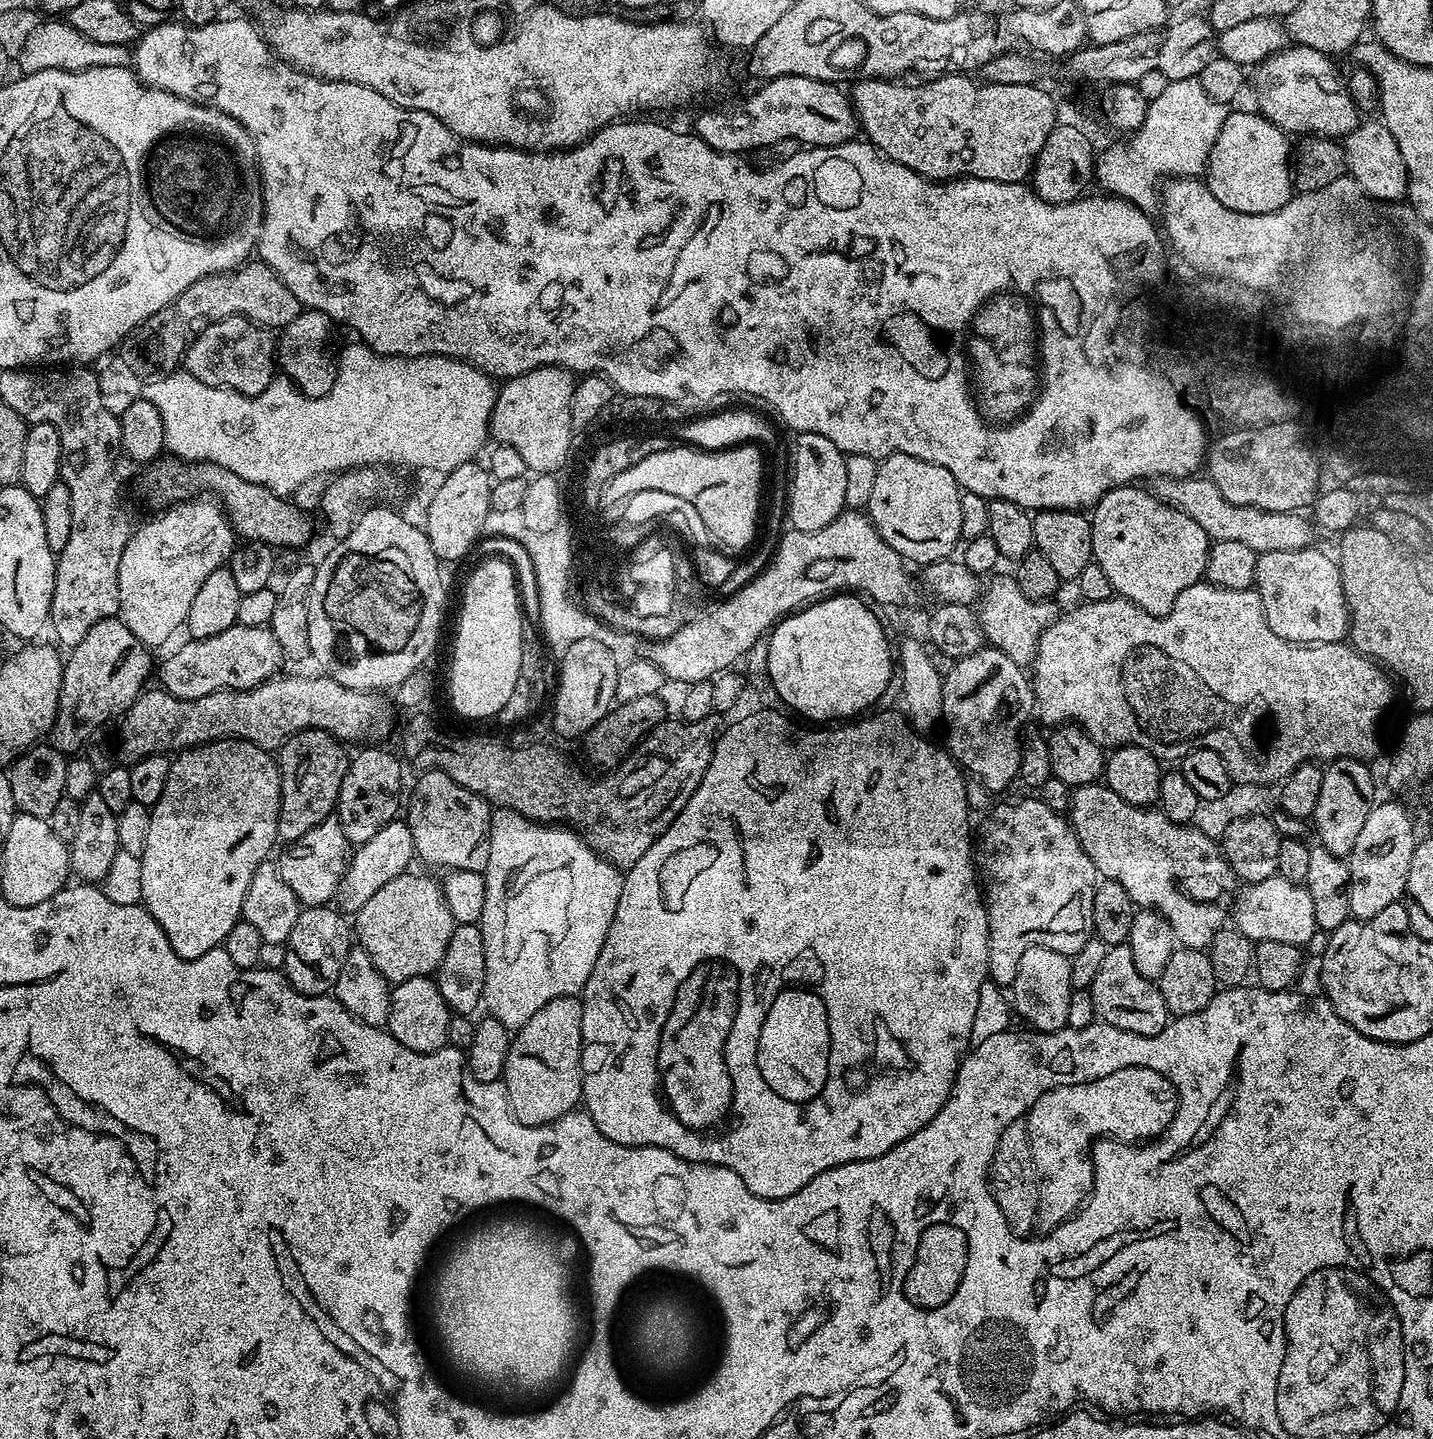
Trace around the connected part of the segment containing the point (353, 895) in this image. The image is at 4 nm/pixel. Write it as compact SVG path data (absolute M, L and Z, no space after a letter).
M403 819L391 820L370 842L359 845L351 853L348 861L348 868L344 872L340 885L336 887L334 897L339 911L345 914L354 914L366 906L366 902L377 890L382 890L386 882L391 882L393 878L405 875L409 871L408 863L414 860L416 847L414 838L410 834L410 826Z

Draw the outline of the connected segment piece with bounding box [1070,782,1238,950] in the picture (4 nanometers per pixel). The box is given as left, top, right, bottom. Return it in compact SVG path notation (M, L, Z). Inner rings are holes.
M1103 782L1087 784L1075 789L1070 805L1070 823L1082 850L1094 862L1097 873L1105 880L1118 882L1134 903L1144 910L1160 912L1166 922L1170 922L1170 930L1174 930L1177 945L1185 948L1207 949L1212 935L1219 932L1226 924L1226 904L1220 899L1237 887L1236 875L1226 862L1220 845L1211 840L1196 826L1175 824L1166 814L1149 806L1139 808L1130 802L1122 802L1114 790L1110 790Z

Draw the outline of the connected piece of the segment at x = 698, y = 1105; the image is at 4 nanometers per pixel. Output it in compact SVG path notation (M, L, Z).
M756 712L756 713L754 713L754 714L753 714L753 716L744 716L744 717L742 717L742 718L741 718L741 720L736 720L736 721L734 721L734 722L733 722L733 724L732 724L732 725L730 725L730 726L729 726L729 728L728 728L728 729L726 729L726 730L725 730L725 732L724 732L724 729L723 729L723 731L721 731L721 732L720 732L720 733L719 733L719 735L717 735L717 737L716 737L716 739L715 739L715 741L714 741L714 747L713 747L713 750L712 750L712 757L711 757L711 758L710 758L710 766L709 766L709 767L708 767L708 769L707 769L707 770L706 770L706 774L705 774L705 775L704 775L704 777L703 777L703 778L702 778L702 779L700 779L700 785L699 785L699 786L698 786L698 790L694 790L694 794L690 794L690 802L686 802L686 806L685 806L685 807L684 807L684 808L683 808L683 809L682 809L682 810L681 810L681 811L680 811L680 813L679 813L679 814L677 814L677 816L676 816L676 817L675 817L675 818L674 818L674 822L673 822L673 823L672 823L672 824L671 824L671 826L670 826L670 827L668 827L668 829L666 829L666 830L665 830L665 831L664 831L664 833L663 833L663 834L662 834L662 835L661 835L661 836L660 836L660 837L658 837L658 838L657 838L657 839L656 839L656 841L654 841L654 842L653 842L653 844L652 844L652 845L651 845L651 846L650 846L650 850L646 850L646 854L642 854L642 858L638 858L638 862L634 862L634 866L633 866L633 867L632 867L632 868L629 868L629 869L627 869L627 871L625 871L625 872L624 872L624 873L623 873L623 878L624 878L624 885L623 885L623 886L622 886L622 898L618 898L618 910L614 910L614 918L613 918L613 919L612 919L612 921L611 921L611 922L610 922L610 930L609 930L609 931L608 931L608 933L607 933L607 934L606 934L606 942L605 942L605 943L604 943L604 945L603 945L603 946L602 946L602 950L601 950L601 951L600 951L600 953L599 953L599 954L598 954L598 960L597 960L597 961L596 961L596 962L594 962L594 968L593 968L593 969L592 969L592 970L590 970L590 976L589 976L589 977L588 977L588 978L586 978L586 986L585 986L585 987L584 987L584 990L583 990L583 993L582 993L582 995L581 995L581 996L580 996L580 1001L581 1001L581 1002L582 1002L582 1042L581 1042L581 1043L580 1043L580 1074L581 1074L581 1076L582 1076L582 1104L583 1104L583 1107L585 1107L585 1106L586 1106L586 1107L588 1107L588 1112L586 1112L586 1116L587 1116L587 1119L589 1119L589 1120L592 1120L592 1121L593 1121L593 1122L594 1122L594 1126L595 1126L595 1127L596 1127L596 1128L597 1128L597 1130L599 1130L599 1132L600 1132L600 1133L601 1133L601 1134L603 1134L603 1135L604 1135L604 1136L605 1136L605 1137L606 1137L606 1138L610 1138L610 1139L611 1139L611 1140L613 1140L613 1141L614 1141L614 1142L618 1142L618 1143L619 1143L619 1144L625 1144L625 1145L626 1145L626 1146L630 1146L630 1147L631 1147L631 1148L641 1148L641 1147L642 1147L642 1146L654 1146L654 1147L655 1147L655 1148L665 1148L665 1149L666 1149L666 1150L670 1150L670 1151L671 1151L671 1152L673 1152L673 1154L674 1154L674 1155L676 1155L676 1156L680 1156L680 1157L682 1157L682 1159L684 1159L684 1160L689 1160L689 1161L691 1161L691 1162L695 1162L695 1163L697 1163L697 1164L717 1164L717 1165L718 1165L718 1166L726 1166L726 1167L727 1167L727 1168L729 1168L729 1169L730 1169L730 1170L734 1170L734 1174L738 1174L738 1178L742 1178L742 1182L743 1182L743 1183L744 1183L744 1184L745 1184L745 1185L746 1185L746 1186L747 1186L747 1187L748 1187L748 1188L749 1188L749 1189L750 1189L750 1190L751 1190L751 1191L752 1191L752 1192L753 1192L753 1193L754 1193L754 1194L755 1194L755 1196L761 1196L761 1197L762 1197L762 1199L763 1199L763 1200L781 1200L781 1199L782 1199L782 1198L786 1198L786 1197L787 1197L787 1196L789 1196L789 1195L790 1195L790 1194L794 1194L794 1193L795 1193L795 1192L797 1192L797 1191L798 1191L798 1190L802 1190L802 1186L806 1186L806 1182L810 1182L810 1181L811 1181L811 1180L812 1180L812 1179L814 1179L814 1177L816 1177L816 1176L817 1176L817 1175L818 1175L818 1174L822 1174L822 1173L823 1173L823 1172L825 1172L825 1171L826 1171L826 1170L830 1170L830 1169L831 1169L831 1168L833 1168L833 1167L834 1167L834 1166L838 1166L838 1165L839 1165L839 1164L848 1164L848 1163L850 1163L850 1162L851 1162L851 1160L873 1160L873 1159L874 1159L874 1158L878 1158L878 1157L879 1157L879 1156L881 1156L881 1155L882 1155L882 1154L886 1154L886 1153L887 1153L887 1152L890 1152L890 1151L892 1151L892 1148L893 1148L893 1147L894 1147L894 1146L898 1146L898 1142L902 1142L902 1141L903 1141L903 1140L905 1140L905 1139L906 1139L906 1138L910 1138L910 1134L914 1134L914 1133L915 1133L915 1132L917 1132L917 1131L918 1131L918 1130L922 1130L922 1126L926 1126L926 1125L927 1125L927 1124L928 1124L928 1123L929 1123L929 1122L930 1122L930 1118L934 1118L934 1114L938 1114L938 1110L942 1110L942 1106L943 1106L943 1105L944 1105L944 1103L945 1103L945 1102L947 1102L947 1100L948 1100L948 1095L949 1095L949 1094L950 1094L950 1090L951 1090L951 1089L952 1089L952 1087L953 1087L953 1086L954 1086L954 1082L955 1082L955 1081L956 1081L956 1072L957 1072L957 1071L958 1071L958 1069L959 1069L959 1068L960 1068L960 1061L961 1061L961 1059L962 1059L962 1057L963 1057L963 1056L964 1056L964 1055L965 1055L965 1053L967 1053L967 1052L968 1052L968 1051L969 1051L969 1048L970 1048L970 1030L971 1030L971 1029L972 1029L972 1027L973 1027L973 1026L974 1026L974 1013L975 1013L975 1011L976 1011L976 1008L977 1008L977 1006L978 1006L978 990L982 990L982 986L983 986L983 985L984 985L984 984L985 984L985 983L986 983L986 981L987 981L987 980L988 980L988 979L989 979L989 975L988 975L988 909L987 909L987 908L985 908L985 906L984 906L984 898L983 898L983 895L982 895L982 888L981 888L981 885L980 885L980 884L979 884L979 883L978 883L978 868L977 868L977 865L976 865L976 864L975 864L975 863L974 863L974 828L973 828L973 825L972 825L972 828L971 828L971 826L970 826L970 825L968 825L968 816L969 816L969 817L970 817L970 809L969 809L969 807L968 807L968 803L967 803L967 802L966 802L966 776L965 776L965 773L964 773L964 772L963 772L963 771L962 771L962 768L961 768L961 765L960 765L960 764L959 764L959 763L957 763L957 761L956 761L956 760L955 760L955 759L953 759L953 758L952 758L952 756L951 756L951 755L949 755L949 753L948 753L948 752L947 752L947 751L945 751L945 749L944 749L944 748L943 748L943 747L941 747L941 745L940 745L940 748L941 748L941 749L940 749L940 748L939 748L939 746L938 746L938 745L936 745L936 744L931 744L931 742L930 742L930 741L928 741L928 739L929 739L929 737L928 737L928 736L927 736L927 735L924 735L924 734L921 734L921 733L919 733L919 732L917 732L917 731L916 731L916 729L915 729L915 728L913 728L913 727L912 727L912 725L911 725L911 724L909 724L909 723L908 723L908 721L907 721L907 719L905 719L905 717L904 717L904 716L903 716L903 715L900 715L900 714L897 714L897 716L895 716L895 714L894 714L894 713L892 713L892 712L880 712L880 713L878 713L878 714L877 714L877 716L872 716L872 715L873 715L873 714L868 714L868 715L865 715L865 716L864 716L864 717L863 717L863 718L856 718L856 719L853 719L853 720L852 720L852 721L851 721L851 722L844 722L844 723L841 723L841 724L840 724L840 725L839 725L839 726L804 726L804 727L808 727L808 728L799 728L799 726L798 726L798 725L796 725L796 724L791 724L791 722L790 722L790 721L788 721L788 720L787 720L787 718L786 718L786 717L784 717L784 716L783 716L783 714L782 714L782 713L780 713L780 712Z

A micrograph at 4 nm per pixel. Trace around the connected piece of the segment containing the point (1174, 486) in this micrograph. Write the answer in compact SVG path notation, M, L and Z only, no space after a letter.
M1160 478L1155 481L1154 495L1173 508L1181 508L1202 530L1206 530L1209 541L1215 542L1243 542L1250 546L1257 554L1273 552L1274 550L1298 550L1299 548L1313 547L1312 540L1318 535L1313 521L1307 515L1295 512L1264 512L1254 506L1238 506L1226 502L1214 486L1212 480L1207 478L1185 478L1182 480L1169 480Z

